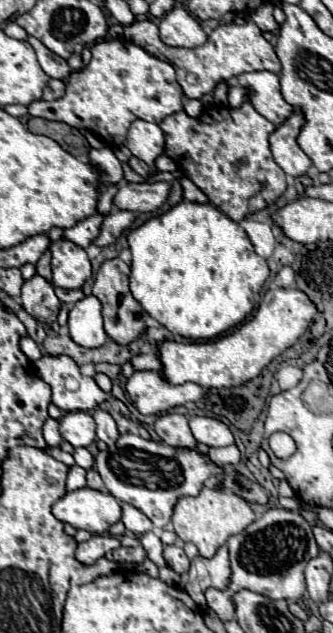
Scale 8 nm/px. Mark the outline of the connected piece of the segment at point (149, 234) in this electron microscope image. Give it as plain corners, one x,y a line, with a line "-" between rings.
180,201
164,215
152,217
138,229
132,229
128,233
128,245
132,251
130,291
134,299
170,333
194,341
218,337
242,323
254,309
252,295
262,289
270,275
266,259
254,251
246,231
212,203

